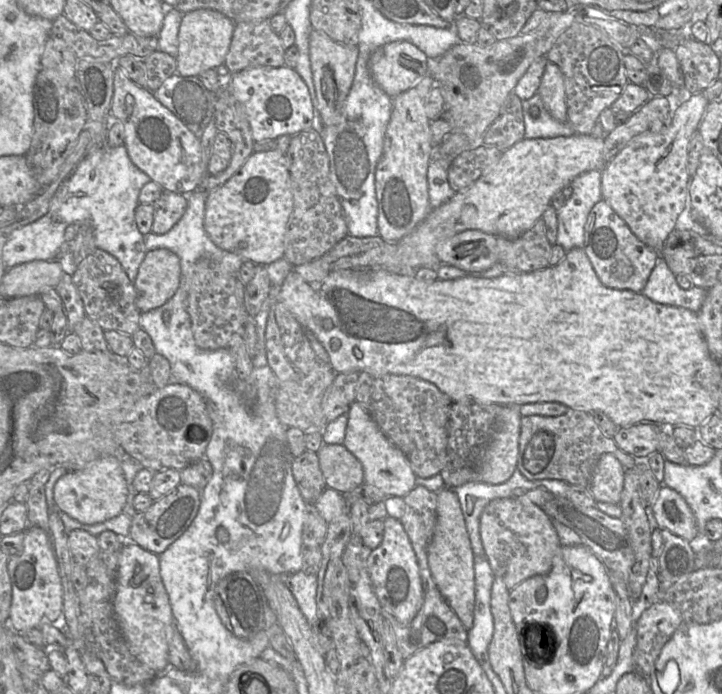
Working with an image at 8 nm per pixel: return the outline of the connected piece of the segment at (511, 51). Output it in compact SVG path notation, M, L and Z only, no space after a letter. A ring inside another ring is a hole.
M578 5L569 11L549 13L548 17L533 31L503 40L496 40L488 47L482 47L477 43L459 42L438 59L429 61L429 73L432 75L435 85L438 85L441 89L445 110L448 110L453 118L453 129L450 132L466 135L469 139L469 144L471 144L471 149L483 145L485 132L498 117L506 97L513 92L519 79L534 60L541 56L546 56L558 37L574 23L596 26L625 50L628 50L639 38L655 38L656 33L668 33L663 29L654 29L647 25L629 24L588 5Z

